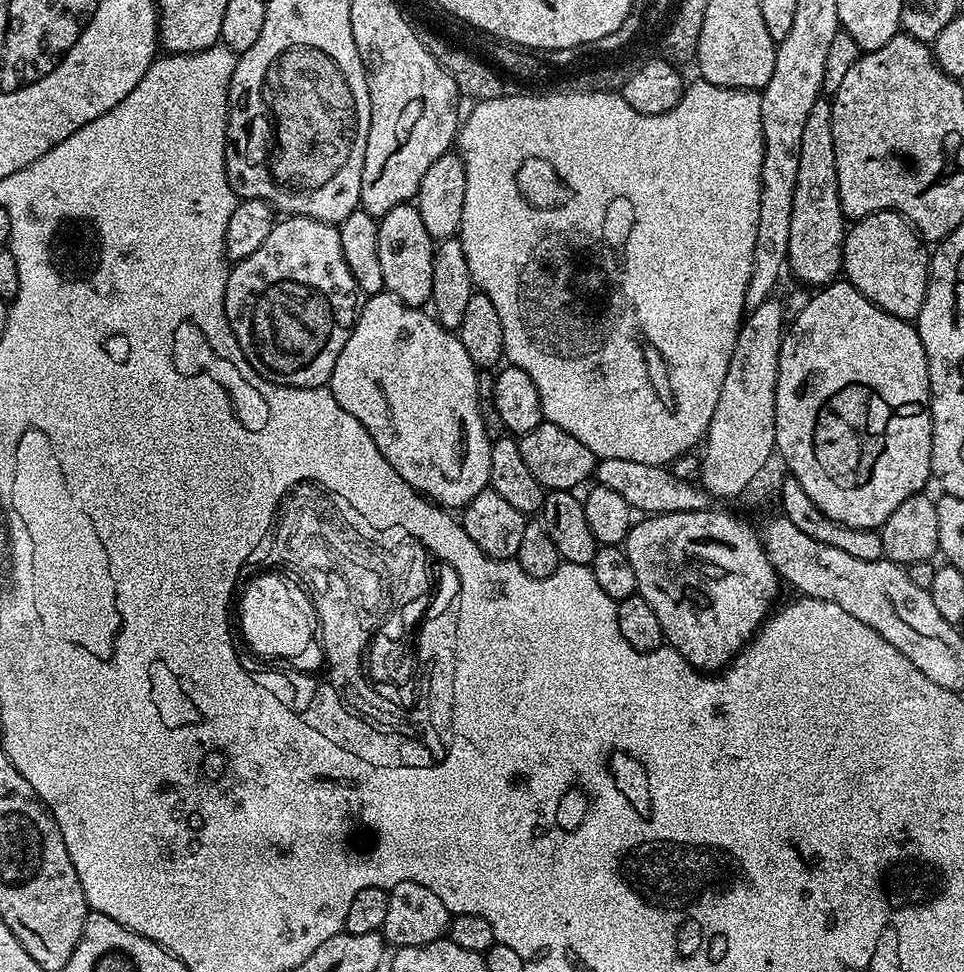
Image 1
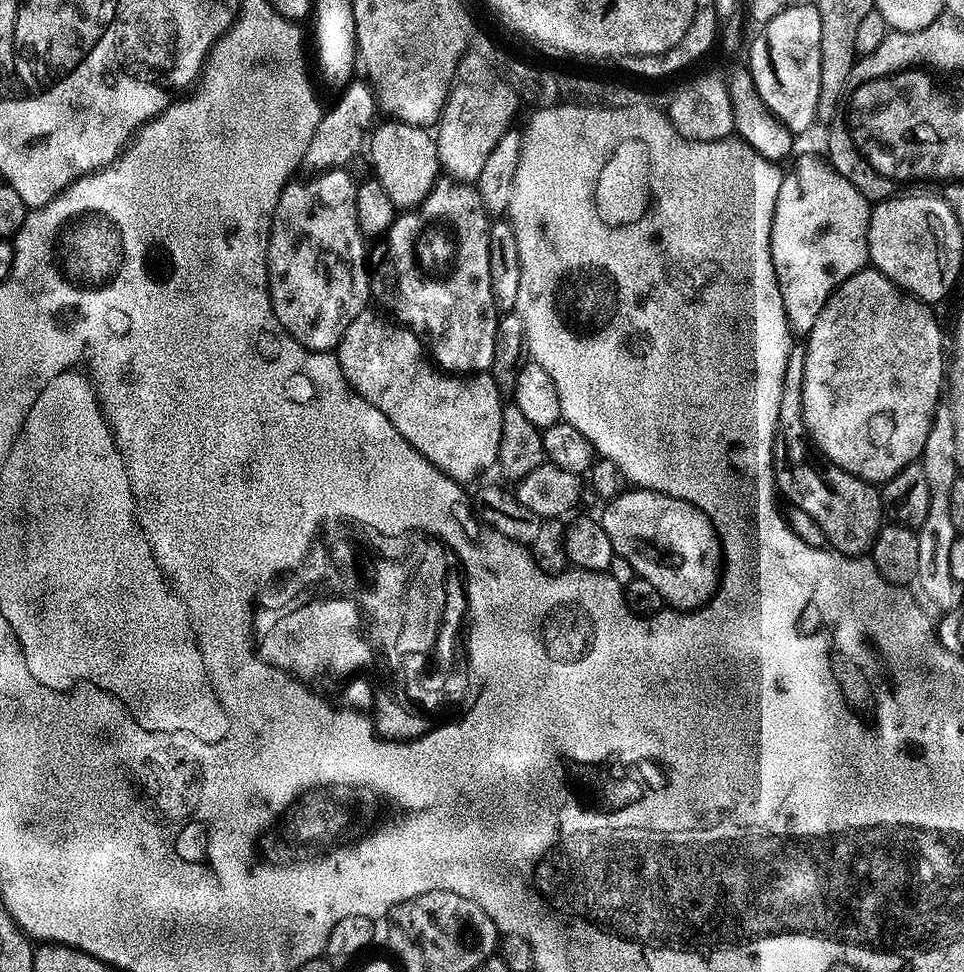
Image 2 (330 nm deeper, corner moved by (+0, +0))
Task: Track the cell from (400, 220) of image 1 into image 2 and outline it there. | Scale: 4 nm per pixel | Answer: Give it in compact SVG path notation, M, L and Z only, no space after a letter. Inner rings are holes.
M385 119L377 123L370 133L366 144L366 156L372 159L371 175L382 182L390 202L394 202L397 210L416 208L430 194L442 169L436 137L427 127L419 124L407 124L401 120Z

